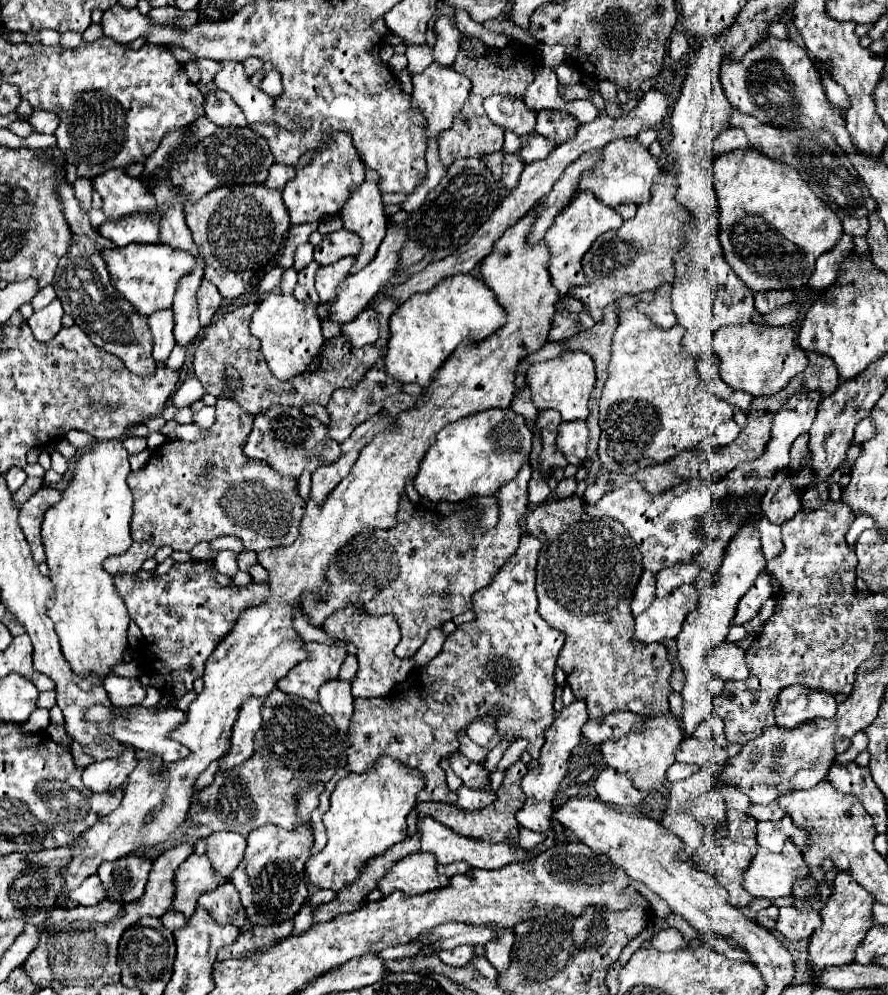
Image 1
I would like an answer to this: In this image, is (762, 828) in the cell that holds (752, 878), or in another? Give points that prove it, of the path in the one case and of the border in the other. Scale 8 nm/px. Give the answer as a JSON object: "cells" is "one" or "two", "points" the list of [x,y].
{"cells":"two","points":[[759,847],[767,849],[768,853],[779,853],[783,849],[785,842],[787,840],[791,840],[796,846],[798,846],[798,848],[802,852]]}

